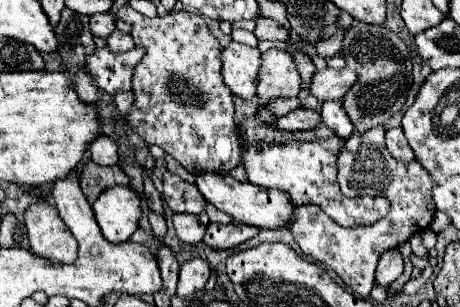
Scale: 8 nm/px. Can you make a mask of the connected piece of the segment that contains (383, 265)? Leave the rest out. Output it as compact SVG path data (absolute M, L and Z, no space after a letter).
M397 248L385 252L377 264L377 284L383 288L389 288L395 282L395 278L403 272L403 266L405 262Z

